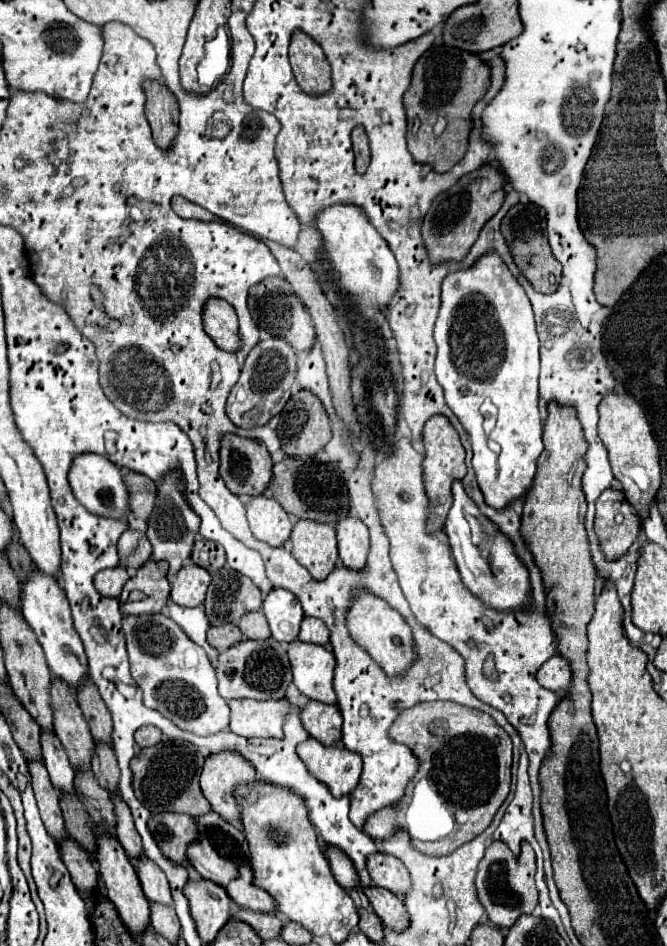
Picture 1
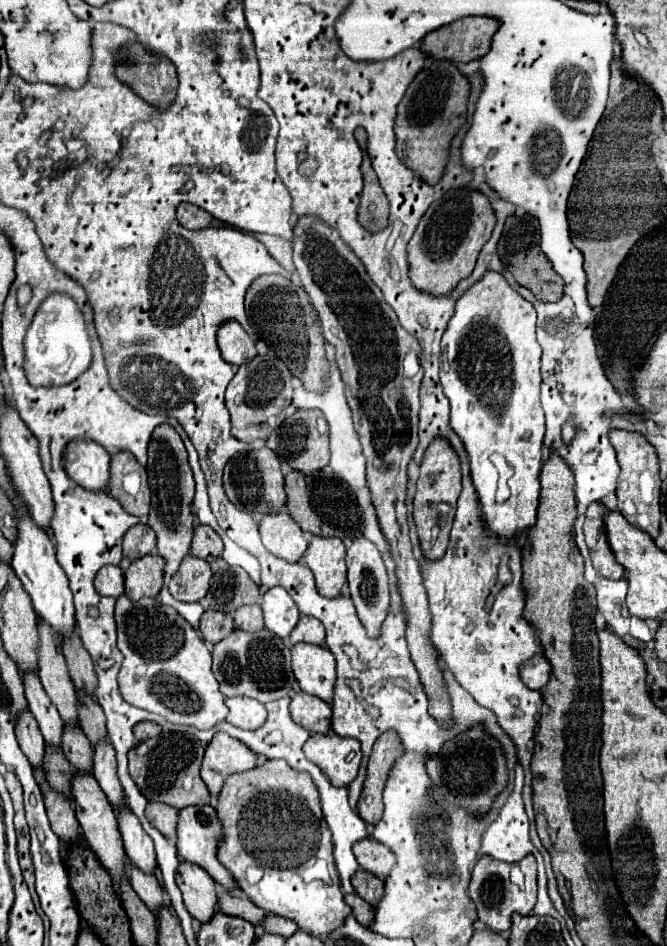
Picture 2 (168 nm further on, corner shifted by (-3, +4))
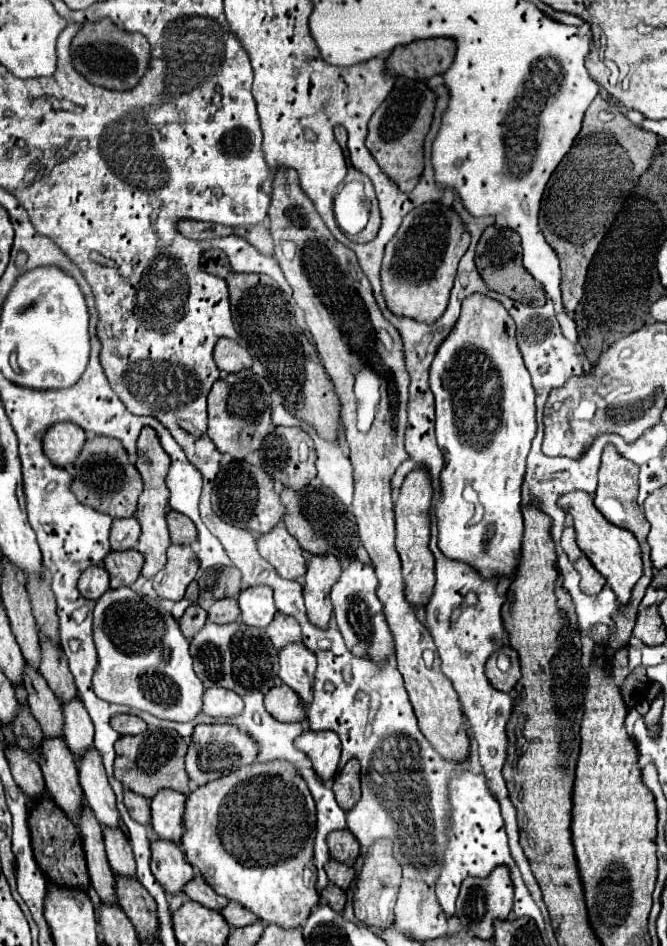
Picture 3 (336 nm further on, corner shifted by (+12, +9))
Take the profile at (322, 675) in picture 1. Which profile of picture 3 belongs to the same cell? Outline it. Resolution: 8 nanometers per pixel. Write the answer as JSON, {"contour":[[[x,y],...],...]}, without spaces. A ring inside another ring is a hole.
{"contour":[[[288,644],[280,650],[280,672],[284,684],[288,684],[304,704],[312,702],[316,656],[304,644]]]}

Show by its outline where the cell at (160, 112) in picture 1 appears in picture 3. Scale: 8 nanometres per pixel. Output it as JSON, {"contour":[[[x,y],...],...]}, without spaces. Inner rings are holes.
{"contour":[[[104,18],[80,30],[72,44],[72,58],[76,70],[80,70],[88,82],[108,90],[132,90],[150,68],[150,44],[142,34],[124,32]]]}

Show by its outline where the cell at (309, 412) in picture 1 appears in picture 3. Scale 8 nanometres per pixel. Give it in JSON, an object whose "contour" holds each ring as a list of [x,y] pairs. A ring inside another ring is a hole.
{"contour":[[[276,426],[276,428],[272,428],[272,432],[264,438],[264,442],[260,446],[260,460],[262,460],[262,468],[274,480],[280,480],[284,486],[290,486],[294,490],[300,490],[302,486],[310,484],[310,480],[316,476],[314,442],[312,442],[310,434],[298,426]]]}

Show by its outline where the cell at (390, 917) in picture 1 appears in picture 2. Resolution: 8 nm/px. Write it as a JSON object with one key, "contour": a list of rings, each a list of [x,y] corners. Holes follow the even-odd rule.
{"contour":[[[363,869],[351,877],[351,885],[355,887],[357,895],[361,895],[369,905],[377,905],[377,901],[383,897],[383,881]]]}

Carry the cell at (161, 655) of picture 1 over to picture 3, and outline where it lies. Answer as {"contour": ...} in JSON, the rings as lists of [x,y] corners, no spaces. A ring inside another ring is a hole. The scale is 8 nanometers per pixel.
{"contour":[[[128,586],[108,590],[106,594],[102,594],[96,600],[94,608],[94,644],[98,650],[98,666],[92,678],[92,686],[98,698],[144,710],[154,714],[156,718],[174,722],[190,722],[200,714],[204,704],[204,684],[192,668],[190,642],[180,632],[180,626],[174,620],[174,616],[166,612],[158,600],[140,596]]]}

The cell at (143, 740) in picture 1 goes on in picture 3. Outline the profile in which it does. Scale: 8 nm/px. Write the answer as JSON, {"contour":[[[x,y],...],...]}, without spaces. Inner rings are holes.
{"contour":[[[116,714],[110,724],[122,736],[124,734],[142,734],[146,730],[146,722],[138,716],[132,716],[132,714]]]}

